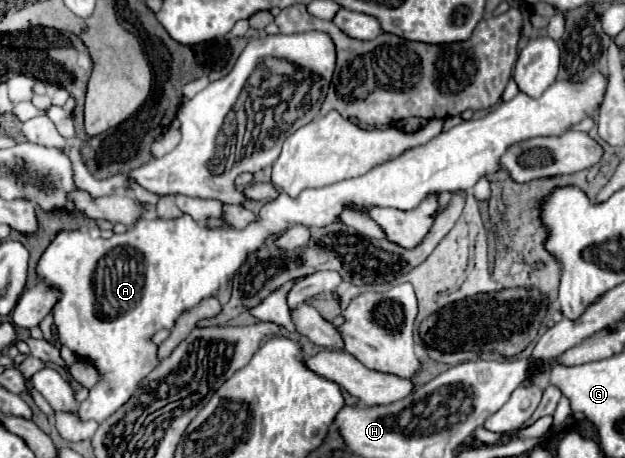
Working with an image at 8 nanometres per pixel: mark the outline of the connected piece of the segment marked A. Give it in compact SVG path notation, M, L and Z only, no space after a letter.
M595 71L585 81L555 81L551 87L547 87L547 91L539 99L519 93L511 101L501 101L481 119L463 121L461 125L439 133L429 143L407 149L399 157L373 167L369 173L361 177L345 179L319 189L307 189L301 191L299 197L289 197L287 193L279 191L279 195L273 201L265 203L259 209L257 219L251 221L245 229L223 229L223 227L211 229L193 221L189 215L181 215L177 219L141 217L131 229L111 239L91 237L87 231L59 231L37 261L37 277L47 287L53 287L61 293L51 309L59 343L69 347L77 357L85 359L99 373L99 381L95 383L93 389L89 389L89 397L79 405L79 419L81 421L93 419L97 423L103 423L121 405L125 405L131 399L137 385L141 383L141 379L147 377L159 365L157 345L151 341L151 337L159 329L173 329L181 313L193 309L203 299L215 295L223 285L227 285L229 279L235 275L235 271L245 263L245 259L251 253L257 253L257 249L261 249L269 237L285 233L291 225L327 227L331 223L337 223L341 211L347 209L361 215L367 215L367 211L373 207L411 211L429 195L459 193L459 191L469 193L481 177L493 175L503 169L501 155L511 145L533 137L563 135L567 129L593 115L603 103L605 87L607 79L599 71Z

